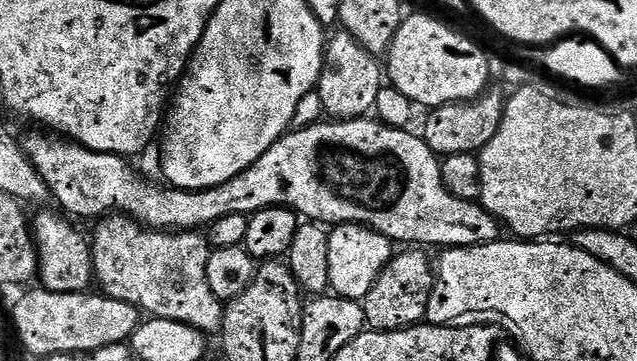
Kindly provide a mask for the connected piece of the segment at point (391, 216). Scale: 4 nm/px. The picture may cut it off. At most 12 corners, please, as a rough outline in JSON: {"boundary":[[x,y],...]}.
{"boundary":[[375,117],[289,130],[201,191],[36,129],[70,217],[153,231],[291,207],[425,248],[497,242],[419,134]]}

